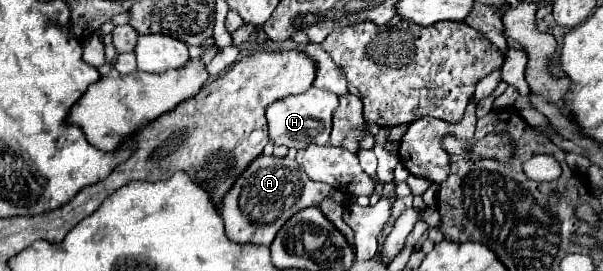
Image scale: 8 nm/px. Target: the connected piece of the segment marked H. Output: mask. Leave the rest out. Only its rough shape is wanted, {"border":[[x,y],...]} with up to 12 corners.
{"border":[[311,86],[267,106],[269,138],[327,144],[339,98]]}

